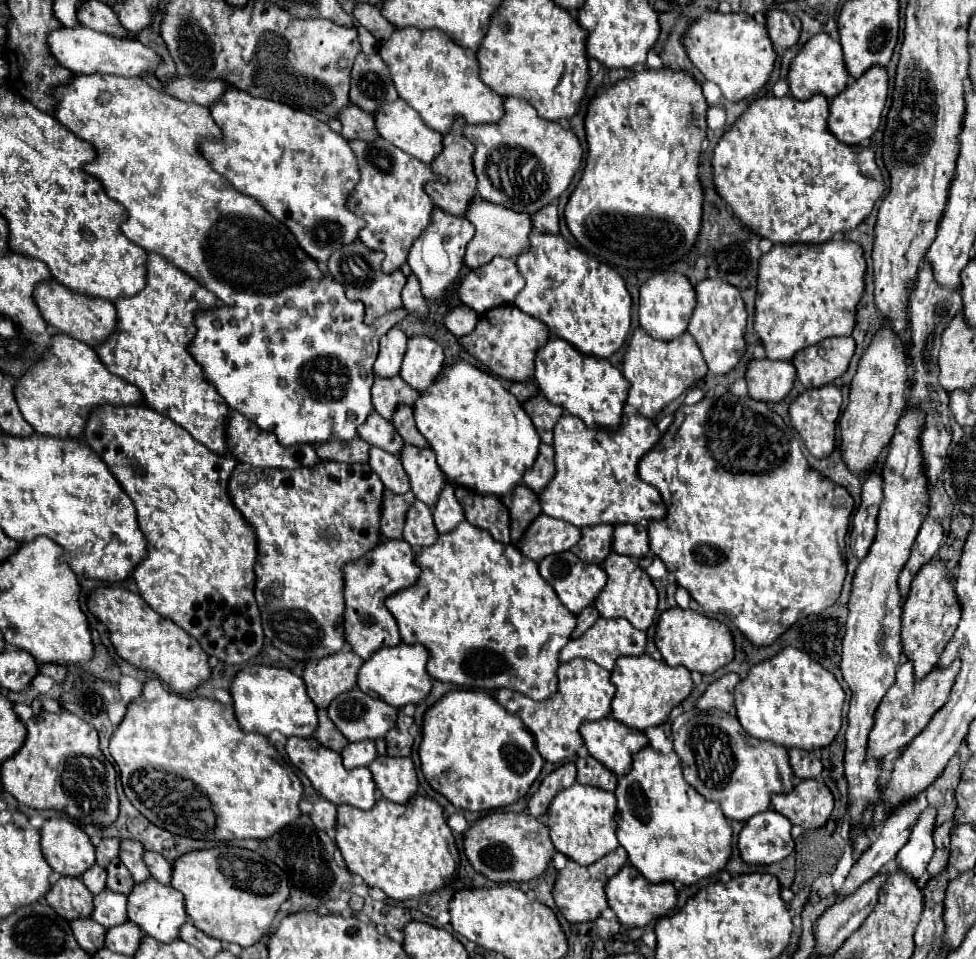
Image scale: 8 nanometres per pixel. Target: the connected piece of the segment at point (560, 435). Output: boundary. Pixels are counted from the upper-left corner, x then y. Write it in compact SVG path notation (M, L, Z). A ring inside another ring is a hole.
M563 415L559 423L555 425L555 477L551 483L541 491L539 501L545 515L563 519L575 527L595 527L595 525L617 525L617 523L639 523L643 519L647 521L659 521L667 515L667 507L659 495L657 489L643 483L639 479L639 461L643 455L647 455L657 441L661 439L661 431L657 429L653 419L645 419L643 415L623 415L619 429L591 429L585 427L581 419L575 415Z

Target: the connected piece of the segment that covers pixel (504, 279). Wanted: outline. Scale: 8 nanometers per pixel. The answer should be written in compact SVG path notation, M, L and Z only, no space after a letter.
M495 257L485 267L471 271L461 281L457 295L467 307L485 313L493 307L513 303L521 287L525 287L525 281L517 271L515 261Z

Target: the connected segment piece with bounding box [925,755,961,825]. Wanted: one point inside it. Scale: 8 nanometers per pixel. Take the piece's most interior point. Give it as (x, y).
(941, 795)

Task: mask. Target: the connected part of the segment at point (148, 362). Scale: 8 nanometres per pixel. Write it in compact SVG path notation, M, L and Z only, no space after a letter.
M149 253L145 289L129 299L117 299L115 307L117 307L117 321L119 321L117 331L101 347L95 347L105 367L113 375L119 375L127 383L141 389L145 403L151 409L173 419L177 425L187 429L193 435L193 439L197 439L199 443L203 443L217 455L229 455L225 423L231 413L231 407L225 403L225 399L221 399L221 395L217 395L217 389L205 379L205 373L201 373L201 365L189 355L189 343L193 343L193 335L197 333L195 315L197 311L217 309L219 307L217 297L205 287L201 287L187 273L183 273L181 269L171 265L167 259L163 259L161 255Z

